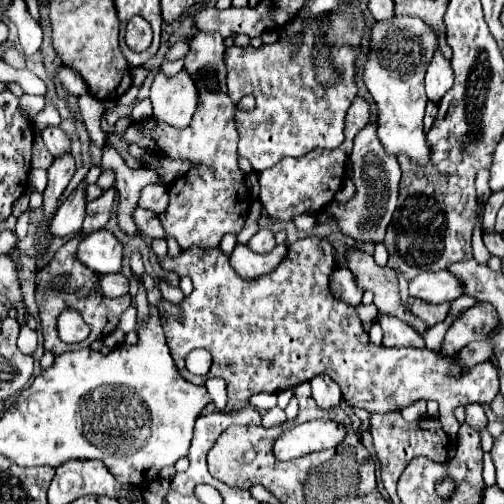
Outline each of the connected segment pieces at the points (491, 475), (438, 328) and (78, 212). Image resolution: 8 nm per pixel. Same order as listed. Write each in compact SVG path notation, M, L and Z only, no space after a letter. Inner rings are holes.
M485 452L483 455L483 479L487 486L496 483L495 467L491 458L490 452Z
M447 316L447 320L427 328L427 332L423 332L423 340L425 340L425 346L429 350L441 350L441 344L443 344L443 336L447 334L447 328L451 326L451 318Z
M81 182L77 190L73 190L71 196L55 212L49 224L49 236L69 238L77 234L81 230L83 218L85 218L85 184Z

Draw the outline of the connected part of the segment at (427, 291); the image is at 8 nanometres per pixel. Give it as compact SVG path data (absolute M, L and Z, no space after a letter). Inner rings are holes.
M423 272L421 276L409 282L409 294L413 298L421 298L427 302L451 302L459 298L463 292L463 282L457 280L453 272Z

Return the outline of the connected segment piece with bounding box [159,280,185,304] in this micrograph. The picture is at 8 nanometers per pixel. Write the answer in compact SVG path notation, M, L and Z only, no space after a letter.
M159 282L159 290L161 290L161 294L163 294L163 298L165 300L169 300L169 302L173 302L173 304L179 304L185 296L183 296L183 292L181 292L181 288L175 288L175 286L169 286L167 282Z

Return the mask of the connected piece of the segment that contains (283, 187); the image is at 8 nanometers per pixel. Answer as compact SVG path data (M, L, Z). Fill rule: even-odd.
M357 96L351 104L351 110L347 112L347 126L345 126L345 142L335 150L325 148L313 148L307 152L307 156L301 158L283 158L275 168L267 168L259 174L261 194L259 200L265 206L265 210L275 216L277 220L293 220L299 214L319 214L333 202L335 194L341 190L341 184L345 180L345 162L349 160L353 140L361 128L369 122L371 104Z

